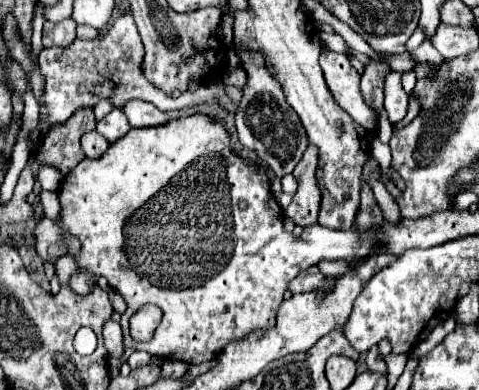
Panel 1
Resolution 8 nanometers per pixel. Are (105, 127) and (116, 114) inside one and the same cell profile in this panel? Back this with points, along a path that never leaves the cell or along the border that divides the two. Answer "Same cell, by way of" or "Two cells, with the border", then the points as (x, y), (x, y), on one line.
Same cell, by way of (111, 128)

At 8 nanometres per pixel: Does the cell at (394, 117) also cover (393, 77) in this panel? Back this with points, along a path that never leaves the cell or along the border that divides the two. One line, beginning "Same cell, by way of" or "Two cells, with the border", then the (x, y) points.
Same cell, by way of (393, 97)

